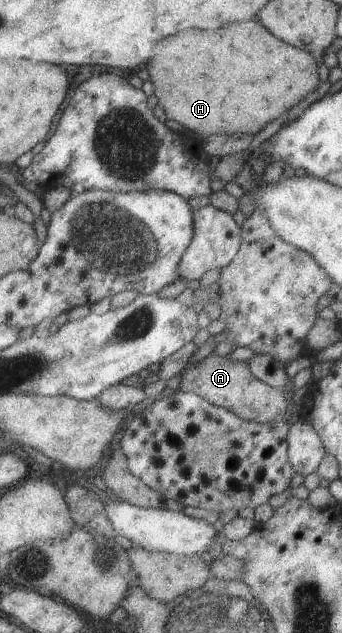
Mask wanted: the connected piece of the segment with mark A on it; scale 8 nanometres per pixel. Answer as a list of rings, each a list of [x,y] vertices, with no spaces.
[[[211,354],[201,362],[193,362],[185,372],[185,380],[181,384],[181,390],[186,393],[195,393],[207,399],[209,402],[223,406],[227,410],[233,411],[239,418],[249,420],[249,422],[259,422],[259,424],[269,424],[275,422],[277,418],[285,416],[287,404],[281,389],[269,388],[268,384],[257,380],[251,372],[247,361],[232,359],[230,354],[223,356]]]

